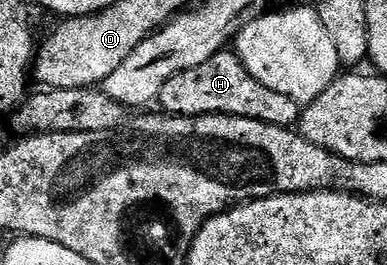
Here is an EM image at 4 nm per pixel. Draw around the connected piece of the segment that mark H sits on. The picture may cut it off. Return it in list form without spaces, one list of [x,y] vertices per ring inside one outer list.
[[[234,52],[218,54],[205,60],[205,64],[197,64],[197,68],[177,72],[177,76],[165,80],[165,88],[161,88],[157,102],[163,105],[160,107],[166,113],[180,114],[186,118],[196,118],[202,114],[232,114],[288,128],[298,123],[301,113],[300,103],[289,96],[281,96],[281,92],[273,92],[273,88],[265,88],[261,80],[253,80]]]

